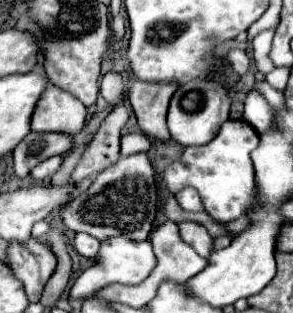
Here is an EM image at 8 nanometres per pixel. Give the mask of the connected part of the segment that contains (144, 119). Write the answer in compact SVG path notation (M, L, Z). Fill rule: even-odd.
M133 81L129 85L129 101L137 115L137 123L141 131L151 139L169 139L169 131L165 125L165 115L169 107L169 99L173 97L177 83L147 83Z

